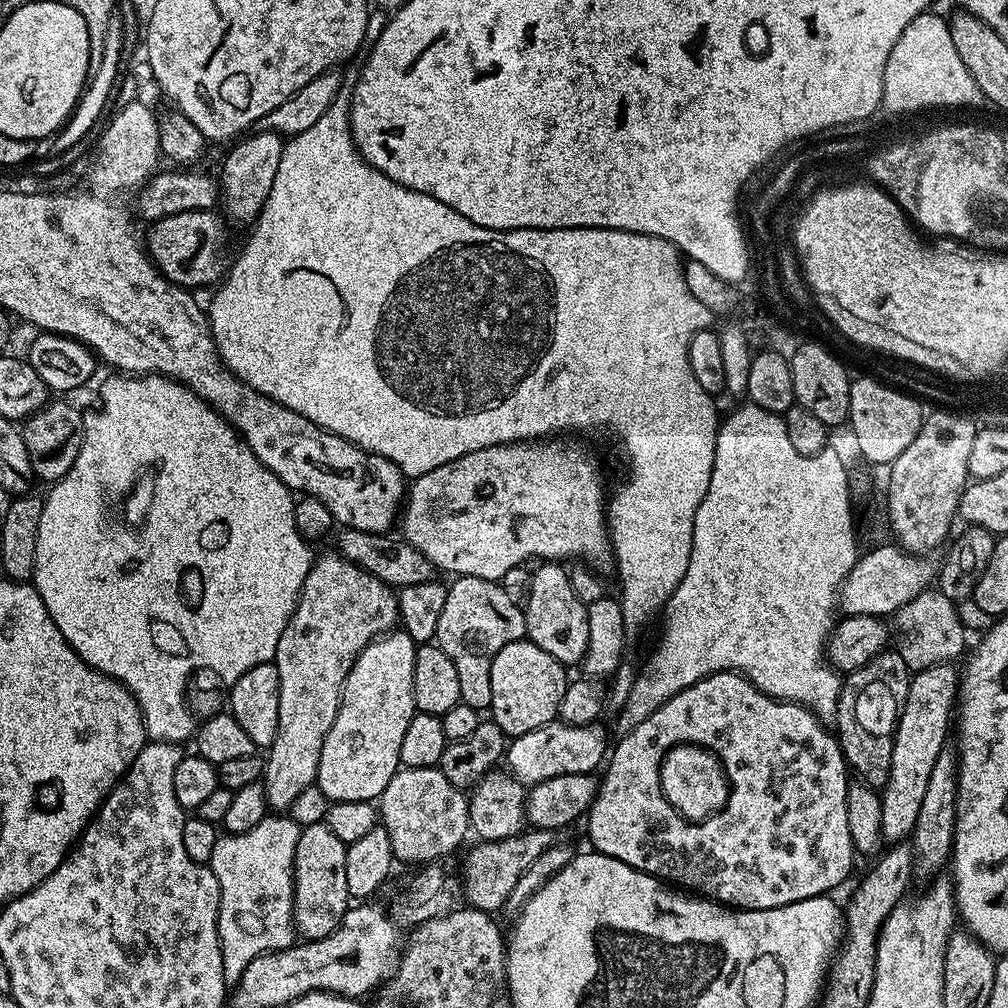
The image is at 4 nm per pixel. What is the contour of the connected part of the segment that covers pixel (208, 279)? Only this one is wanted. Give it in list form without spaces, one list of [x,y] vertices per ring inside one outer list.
[[[212,210],[170,214],[155,221],[149,227],[152,229],[147,229],[146,251],[152,257],[160,275],[165,276],[171,284],[197,290],[196,288],[204,288],[207,284],[215,285],[223,281],[230,267],[227,228],[229,225],[219,215],[216,217],[216,214]]]

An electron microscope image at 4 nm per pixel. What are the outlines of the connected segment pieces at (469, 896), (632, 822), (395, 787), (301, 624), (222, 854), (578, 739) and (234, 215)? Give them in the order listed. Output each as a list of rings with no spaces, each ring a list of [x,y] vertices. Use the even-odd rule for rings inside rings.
[[[533,827],[517,836],[501,840],[485,840],[473,843],[468,857],[464,860],[464,876],[462,875],[462,896],[471,907],[489,914],[496,914],[508,903],[514,886],[518,886],[518,878],[530,870],[530,865],[546,851],[551,844],[557,843],[555,831],[547,828]]]
[[[717,670],[705,680],[694,682],[686,690],[674,694],[674,698],[670,698],[661,708],[654,710],[654,714],[650,714],[646,722],[642,722],[642,726],[638,726],[630,734],[621,736],[615,741],[617,744],[614,744],[611,749],[606,760],[606,767],[603,769],[604,780],[602,776],[592,807],[586,813],[588,840],[592,843],[589,845],[595,851],[606,854],[610,858],[618,858],[618,862],[626,862],[626,866],[637,868],[639,872],[645,872],[655,876],[657,880],[665,881],[672,886],[679,886],[684,890],[695,890],[701,897],[715,900],[717,904],[730,908],[741,910],[784,908],[799,900],[831,893],[833,891],[831,888],[838,887],[851,874],[854,849],[850,838],[850,818],[846,818],[850,769],[844,762],[844,751],[840,748],[839,739],[829,729],[828,733],[824,728],[827,728],[825,721],[814,715],[810,709],[803,708],[800,704],[791,704],[788,700],[776,700],[768,696],[739,671]],[[676,744],[699,744],[701,748],[707,748],[709,752],[715,752],[720,757],[730,785],[728,802],[721,812],[715,812],[710,818],[699,822],[683,820],[674,810],[674,806],[670,806],[670,802],[664,797],[664,791],[660,785],[660,767],[664,761],[664,755]]]
[[[439,767],[406,768],[390,778],[390,786],[378,801],[378,820],[390,834],[393,857],[404,864],[428,864],[443,861],[469,835],[468,796],[446,782]]]
[[[331,555],[315,557],[310,574],[306,574],[306,582],[300,591],[300,601],[296,603],[286,630],[282,630],[282,638],[278,638],[274,661],[280,683],[278,734],[272,747],[267,749],[262,777],[268,807],[272,810],[291,809],[298,794],[315,784],[318,758],[322,758],[322,742],[330,726],[334,726],[340,695],[358,654],[362,654],[367,644],[393,631],[398,624],[397,593],[366,570],[350,563],[344,556]]]
[[[268,814],[253,829],[236,835],[221,834],[214,842],[211,870],[218,878],[220,909],[218,910],[218,938],[222,946],[222,970],[225,981],[236,985],[242,970],[254,958],[267,952],[277,952],[297,943],[294,922],[294,850],[298,850],[301,825],[288,814]]]
[[[553,722],[538,730],[530,730],[530,734],[517,736],[507,745],[507,771],[525,786],[541,784],[546,782],[546,778],[558,778],[562,774],[595,773],[595,768],[599,769],[605,763],[610,748],[598,729],[587,724]]]
[[[256,130],[237,139],[231,145],[233,148],[225,154],[224,165],[221,166],[220,172],[218,171],[218,187],[222,193],[222,208],[224,204],[225,212],[223,215],[229,221],[252,222],[259,216],[270,194],[270,186],[274,186],[274,174],[278,170],[285,143],[285,137],[279,136],[276,132]]]

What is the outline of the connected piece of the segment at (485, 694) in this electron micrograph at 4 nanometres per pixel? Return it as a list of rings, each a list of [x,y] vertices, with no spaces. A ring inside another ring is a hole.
[[[456,576],[448,584],[446,603],[442,615],[438,618],[438,630],[435,643],[454,662],[454,670],[458,670],[458,690],[460,691],[460,703],[477,710],[488,710],[492,706],[490,694],[490,666],[502,650],[510,642],[518,642],[525,639],[526,622],[524,621],[524,609],[503,587],[503,583],[486,578],[474,578],[473,576]]]

